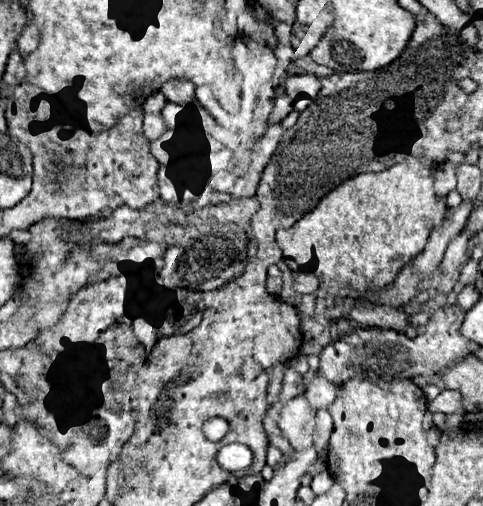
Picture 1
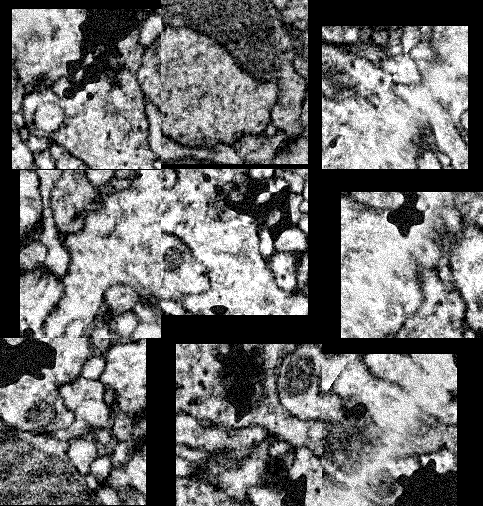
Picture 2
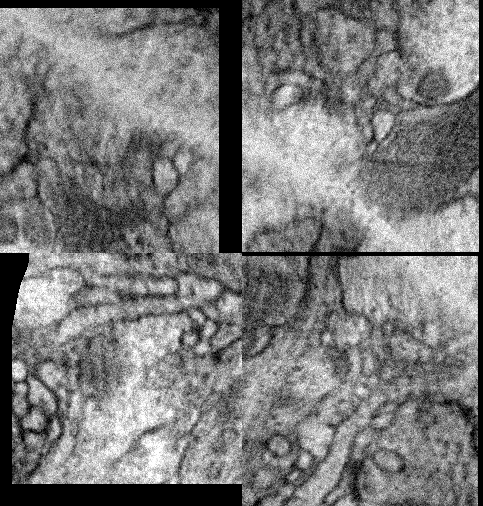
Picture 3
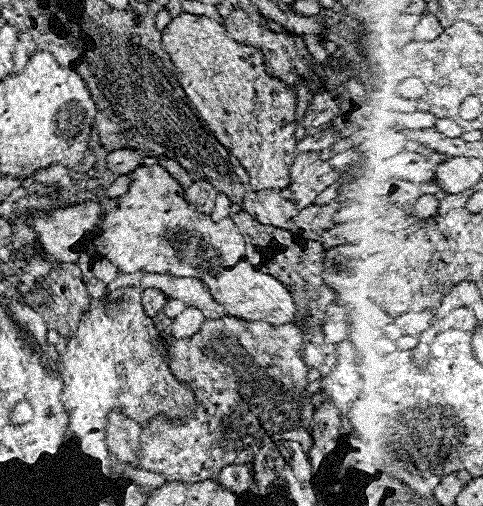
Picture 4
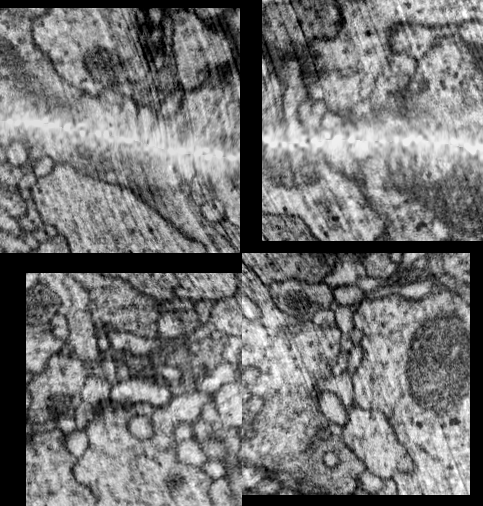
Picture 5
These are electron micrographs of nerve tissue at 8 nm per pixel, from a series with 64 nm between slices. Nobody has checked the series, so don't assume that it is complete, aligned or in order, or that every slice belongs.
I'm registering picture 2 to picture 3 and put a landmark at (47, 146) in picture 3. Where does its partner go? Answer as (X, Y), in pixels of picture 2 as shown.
(445, 316)

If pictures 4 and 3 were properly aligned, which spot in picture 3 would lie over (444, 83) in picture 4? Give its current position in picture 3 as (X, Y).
(422, 445)

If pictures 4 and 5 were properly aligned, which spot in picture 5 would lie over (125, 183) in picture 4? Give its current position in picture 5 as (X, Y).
(167, 119)

